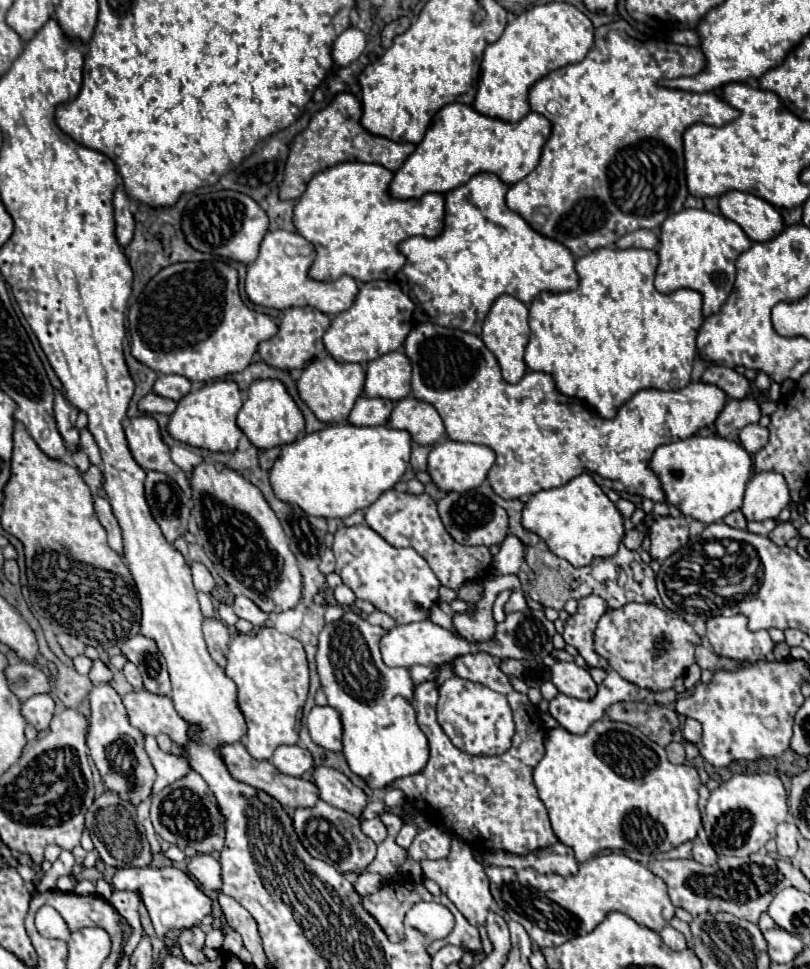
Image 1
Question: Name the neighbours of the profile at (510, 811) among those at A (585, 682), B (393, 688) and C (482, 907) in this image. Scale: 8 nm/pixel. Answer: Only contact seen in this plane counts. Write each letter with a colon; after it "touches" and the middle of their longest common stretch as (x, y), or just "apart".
A: apart
B: touches (428, 755)
C: touches (464, 840)

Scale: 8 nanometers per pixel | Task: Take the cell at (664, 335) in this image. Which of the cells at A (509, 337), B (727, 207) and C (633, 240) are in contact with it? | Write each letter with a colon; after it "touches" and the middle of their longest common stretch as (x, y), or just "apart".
A: touches (528, 338)
B: apart
C: touches (635, 247)

